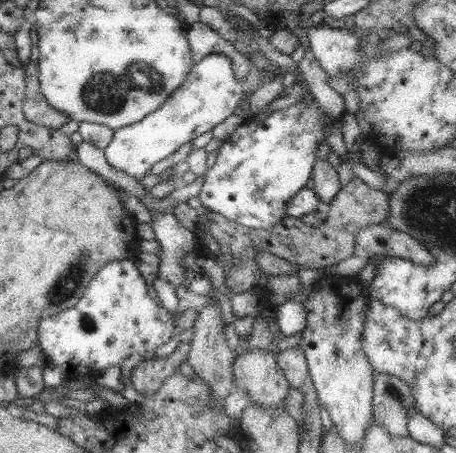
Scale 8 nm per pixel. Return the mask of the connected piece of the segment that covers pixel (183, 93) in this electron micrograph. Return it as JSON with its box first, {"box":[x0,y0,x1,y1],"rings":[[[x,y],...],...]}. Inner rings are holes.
{"box":[103,53,264,177],"rings":[[[210,53],[196,63],[189,72],[187,79],[182,83],[181,87],[177,88],[164,102],[159,109],[154,113],[149,113],[143,120],[126,125],[114,130],[112,140],[104,149],[103,154],[109,165],[112,165],[119,171],[124,171],[131,177],[145,177],[148,171],[155,163],[163,161],[165,157],[169,157],[171,153],[175,153],[184,143],[191,142],[192,139],[199,137],[199,134],[211,132],[213,127],[219,125],[223,120],[233,115],[239,110],[239,103],[246,94],[251,94],[264,84],[261,82],[261,74],[259,71],[264,69],[257,68],[250,71],[245,82],[237,82],[232,70],[232,65],[229,65],[229,58],[226,55],[219,53]]]}

